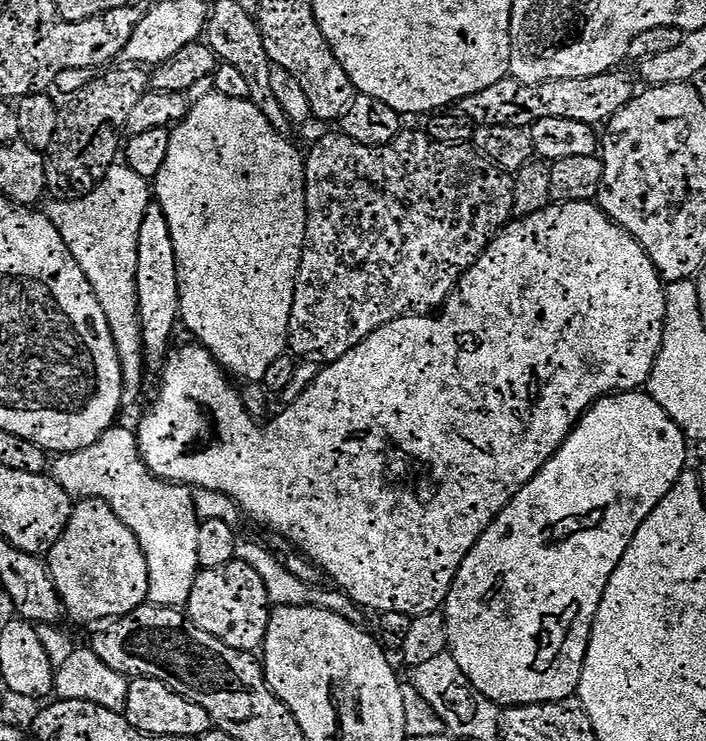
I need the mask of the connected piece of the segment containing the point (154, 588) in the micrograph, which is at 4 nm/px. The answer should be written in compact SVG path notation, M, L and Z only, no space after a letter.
M113 426L90 446L77 452L60 454L55 457L56 465L50 469L51 475L60 483L73 498L86 500L105 500L126 522L126 526L138 538L148 562L148 600L157 608L183 609L190 598L190 590L194 590L196 573L201 571L198 558L198 534L200 533L201 517L196 517L196 500L192 497L191 487L174 484L160 479L144 465L137 433L128 428Z

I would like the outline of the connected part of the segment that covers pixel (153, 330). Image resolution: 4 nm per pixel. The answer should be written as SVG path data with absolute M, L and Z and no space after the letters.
M153 202L142 222L138 246L138 274L136 293L140 303L140 331L144 333L144 350L149 365L163 365L172 340L172 331L180 320L180 291L178 290L178 262L174 254L174 242L170 238L170 226L160 205Z

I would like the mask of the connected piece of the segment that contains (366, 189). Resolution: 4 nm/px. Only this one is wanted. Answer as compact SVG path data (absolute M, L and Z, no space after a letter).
M401 131L397 140L383 144L377 148L371 148L365 144L359 144L343 134L336 136L324 136L312 149L304 160L304 201L308 211L306 222L306 238L304 239L304 253L300 263L302 271L296 279L296 293L294 294L294 306L292 307L292 327L290 329L290 352L297 358L315 358L320 362L334 362L342 358L354 346L358 346L371 332L378 330L384 324L396 320L399 316L406 316L417 311L420 304L420 296L424 300L440 300L453 291L458 280L458 271L452 264L440 264L440 255L448 248L448 239L456 240L464 232L467 224L475 220L488 220L492 216L491 208L500 212L509 207L512 199L514 180L511 175L504 176L505 169L497 166L487 156L476 152L472 146L465 144L443 144L435 141L423 131Z

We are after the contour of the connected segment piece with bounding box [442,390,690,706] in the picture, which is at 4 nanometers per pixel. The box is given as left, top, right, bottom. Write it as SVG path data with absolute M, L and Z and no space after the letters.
M637 390L634 392L618 392L610 396L604 396L596 401L587 412L580 418L579 424L572 429L572 433L564 439L564 445L551 456L546 462L546 466L542 466L542 470L537 476L528 483L523 490L512 499L504 509L496 515L496 520L487 528L478 538L478 542L470 550L470 554L466 554L466 558L462 562L462 566L458 570L458 574L452 579L452 586L448 589L448 599L444 601L442 609L445 621L448 623L450 655L456 659L458 666L466 674L466 678L470 678L470 682L477 690L485 696L486 699L492 700L497 706L515 706L518 704L545 704L546 702L554 702L555 700L566 700L577 695L580 679L582 678L582 670L584 662L588 658L588 643L592 637L592 627L596 621L598 614L598 606L604 597L604 591L608 585L608 580L614 574L614 570L618 566L620 559L624 557L624 552L628 548L628 541L631 540L633 534L638 530L638 526L642 526L642 522L646 522L646 518L656 509L658 502L662 502L662 498L666 498L666 494L678 482L678 478L686 471L684 464L688 460L689 441L686 439L684 431L678 427L675 422L666 414L666 410L662 410L662 406L658 406L658 402L654 402L654 398L648 395L647 391Z

